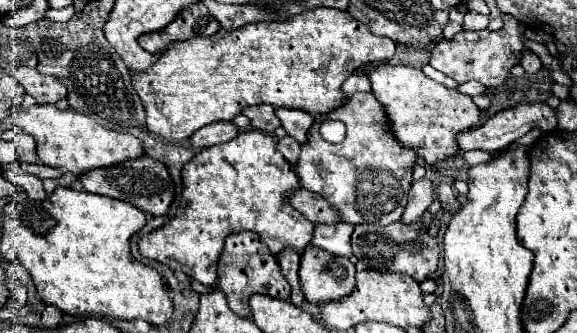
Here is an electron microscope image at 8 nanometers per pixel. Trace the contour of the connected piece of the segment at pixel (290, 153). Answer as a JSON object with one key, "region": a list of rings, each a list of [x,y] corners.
{"region":[[[283,136],[279,142],[277,142],[277,150],[285,156],[285,160],[287,162],[291,162],[291,164],[295,164],[297,162],[297,158],[299,158],[299,142],[295,140],[295,138],[291,138],[291,136]]]}

